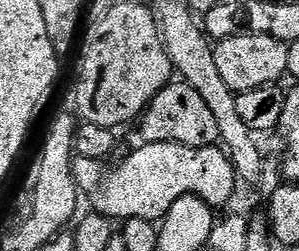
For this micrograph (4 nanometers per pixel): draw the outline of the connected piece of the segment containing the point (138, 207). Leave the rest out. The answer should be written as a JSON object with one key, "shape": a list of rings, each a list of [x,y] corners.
{"shape":[[[151,143],[139,146],[121,164],[109,169],[103,174],[104,163],[97,159],[81,158],[75,156],[71,162],[73,166],[74,182],[80,193],[87,199],[92,211],[109,217],[113,222],[132,220],[133,218],[144,219],[158,223],[170,212],[173,204],[183,195],[193,194],[204,200],[207,205],[215,210],[227,205],[234,192],[237,177],[235,168],[232,166],[230,157],[224,149],[211,145],[203,148],[191,148],[181,146],[179,143]]]}

